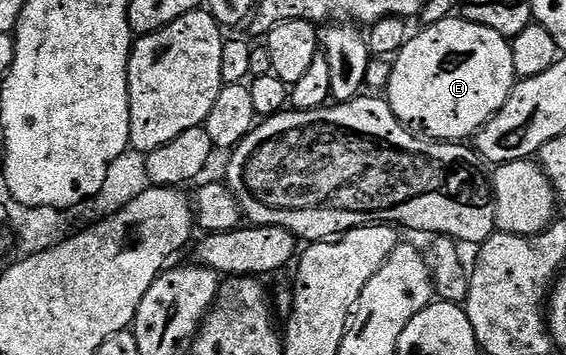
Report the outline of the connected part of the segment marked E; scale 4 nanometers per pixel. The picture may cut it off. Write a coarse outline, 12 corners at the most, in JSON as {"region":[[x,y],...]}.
{"region":[[452,16],[412,33],[385,91],[397,120],[474,139],[516,84],[508,39]]}

